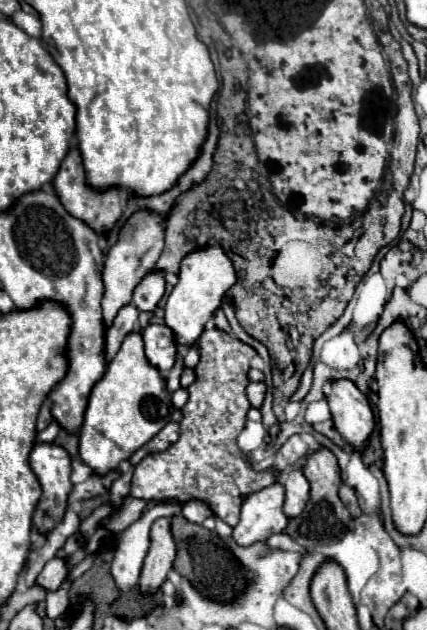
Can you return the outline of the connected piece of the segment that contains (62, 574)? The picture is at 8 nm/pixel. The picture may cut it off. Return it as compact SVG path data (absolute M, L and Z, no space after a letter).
M55 556L53 560L49 560L49 562L45 564L43 572L41 572L39 578L37 578L37 584L45 586L49 592L51 592L51 590L57 590L59 584L67 578L67 572L69 572L69 568L67 568L65 560L59 558L59 556Z

